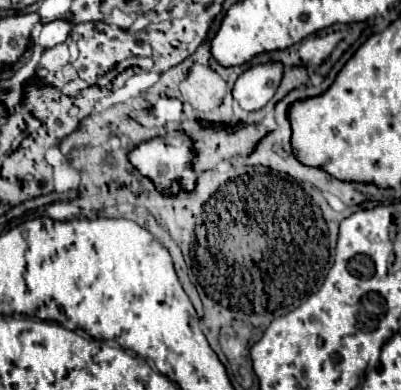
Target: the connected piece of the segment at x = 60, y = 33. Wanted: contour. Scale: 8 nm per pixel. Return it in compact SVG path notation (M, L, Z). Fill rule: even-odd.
M57 19L57 21L49 21L41 27L41 33L37 37L37 41L43 47L53 47L57 43L63 43L67 39L67 35L71 33L73 23L67 19Z

